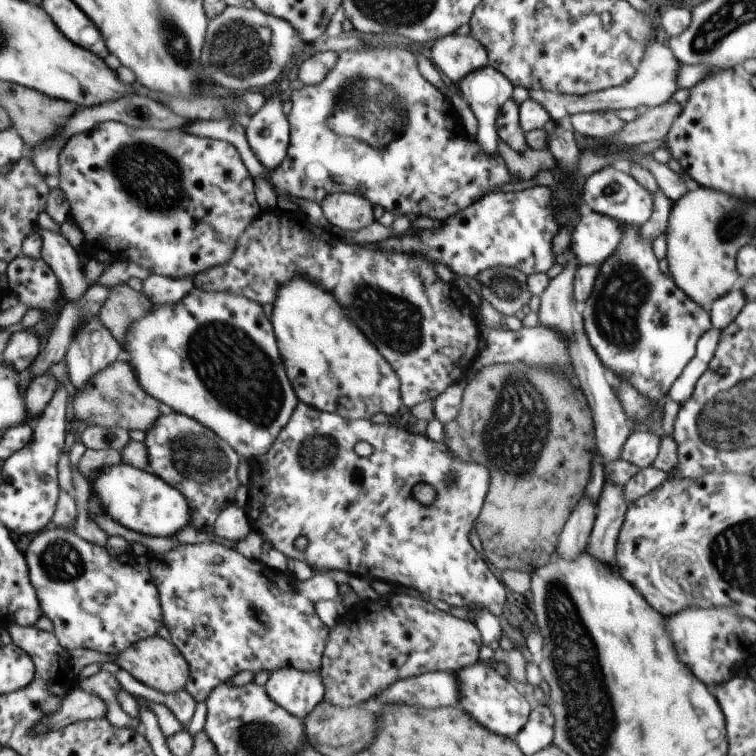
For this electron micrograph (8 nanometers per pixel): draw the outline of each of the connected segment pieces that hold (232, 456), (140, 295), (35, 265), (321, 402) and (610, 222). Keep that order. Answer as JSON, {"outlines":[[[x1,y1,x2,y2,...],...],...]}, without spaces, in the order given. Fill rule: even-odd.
{"outlines":[[[171,411,168,414,160,412,158,420,154,426,145,434,143,443,148,450,148,466,144,470,159,476,166,484,171,484,176,488,188,502,190,506,190,526,196,530,205,531,206,528,212,528,220,513,234,503,236,488,238,488,238,463,241,456,226,442,222,440,210,428,204,424,196,422,193,418]],[[119,284,110,287,108,300,104,301,98,316,100,322,124,348,124,336,128,326,146,316,152,306,153,303,143,292,136,292,127,284]],[[20,254,7,268,7,279,10,281,9,293,18,298,19,302,26,305,27,308,38,309,42,313,42,321,39,328,42,328,46,334,56,326,60,312,58,300,64,298,61,290,61,284,54,270,44,262,42,258,28,258]],[[304,276,292,278,278,288,270,320,288,380,302,403,348,420,370,419,378,412,393,419,400,410,398,375,322,286]],[[581,203,582,217,576,223,570,240,571,253,578,260,579,266,600,266,614,254,622,240,622,224,612,217,594,212,586,203]]]}

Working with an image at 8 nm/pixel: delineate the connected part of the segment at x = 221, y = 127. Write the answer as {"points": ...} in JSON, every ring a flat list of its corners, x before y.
{"points":[[233,116,216,121,193,119,185,126,184,131,199,137,222,140,234,145,252,178,265,176,267,180,270,180,269,171,256,158,249,146,245,128,238,121,235,121]]}

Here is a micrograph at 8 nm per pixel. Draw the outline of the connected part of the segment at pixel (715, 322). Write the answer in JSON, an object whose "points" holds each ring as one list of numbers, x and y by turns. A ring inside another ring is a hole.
{"points":[[739,285,730,290,726,296,714,300,709,311,712,328,718,330,726,328,742,312,747,301]]}

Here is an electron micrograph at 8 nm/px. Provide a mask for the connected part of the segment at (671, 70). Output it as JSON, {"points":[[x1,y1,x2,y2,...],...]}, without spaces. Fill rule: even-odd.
{"points":[[658,39,650,40,646,50,644,50,642,64,638,66,636,74,622,86,601,90,596,94,585,94,584,96,560,94,559,92,545,90,529,90,528,94,530,94,530,99,536,100,540,106,544,106,548,110,548,114,552,116,552,120,556,122,567,122,569,117,578,113,618,111,620,109,635,109,638,106,650,108,673,100,673,95,680,90,680,86,678,86,680,66,682,64,679,60,676,60,676,56,674,56,670,47,660,44]]}

